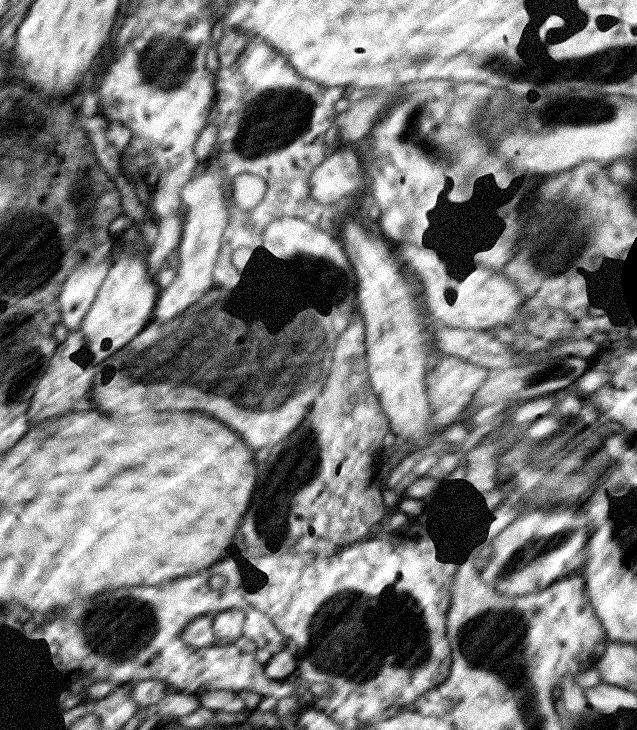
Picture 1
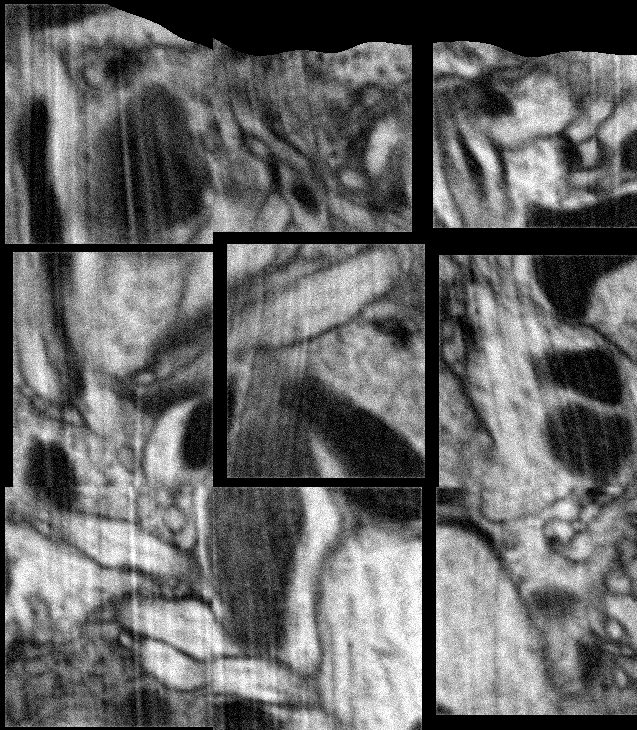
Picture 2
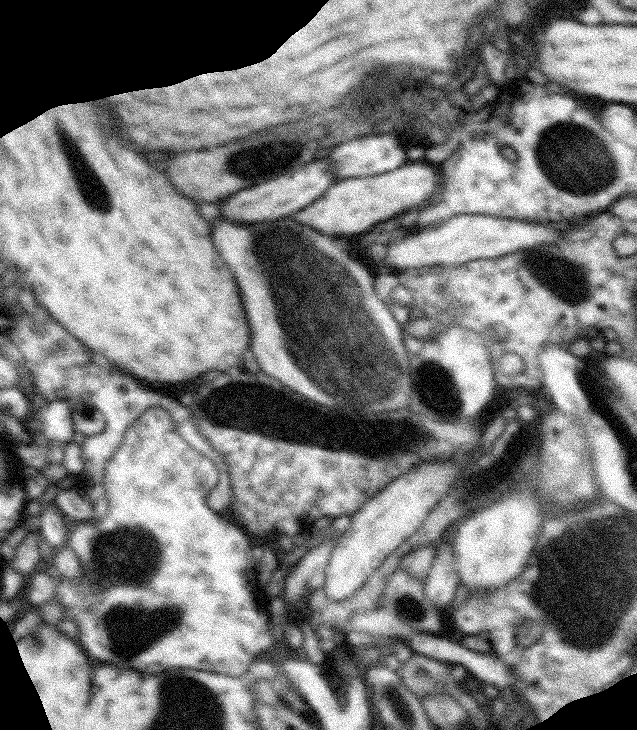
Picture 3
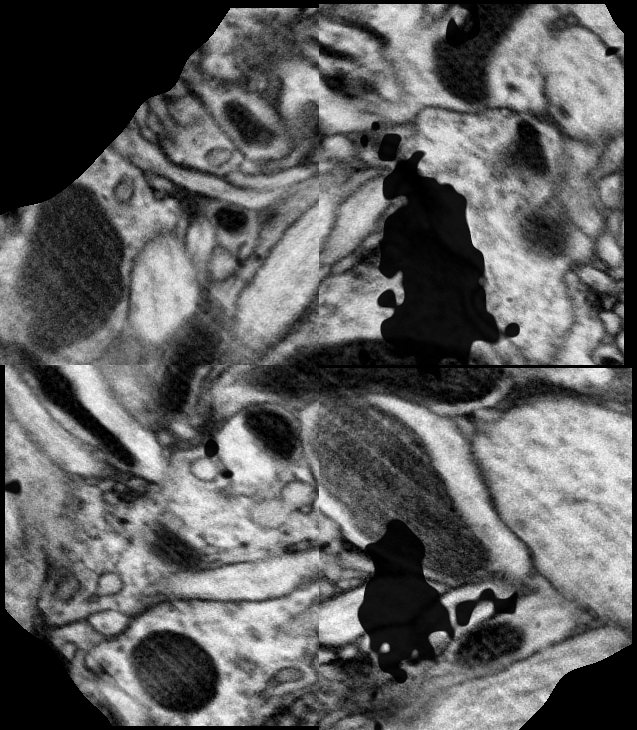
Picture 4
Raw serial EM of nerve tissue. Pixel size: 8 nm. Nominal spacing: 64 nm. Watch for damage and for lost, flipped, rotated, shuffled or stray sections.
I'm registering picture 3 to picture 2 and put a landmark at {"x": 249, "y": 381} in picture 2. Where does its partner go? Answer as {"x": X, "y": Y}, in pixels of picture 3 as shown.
{"x": 426, "y": 427}

